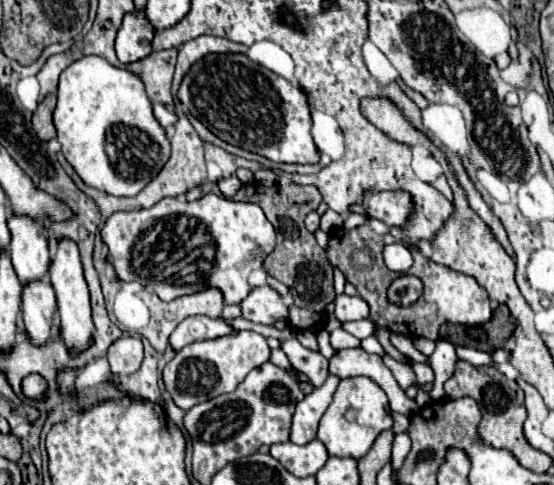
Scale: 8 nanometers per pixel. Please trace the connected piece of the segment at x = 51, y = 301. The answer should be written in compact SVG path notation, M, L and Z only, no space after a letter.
M46 278L26 282L22 288L22 320L34 344L44 344L52 330L56 296Z

